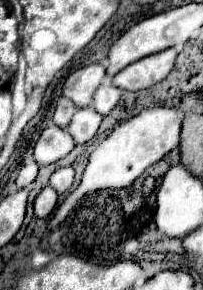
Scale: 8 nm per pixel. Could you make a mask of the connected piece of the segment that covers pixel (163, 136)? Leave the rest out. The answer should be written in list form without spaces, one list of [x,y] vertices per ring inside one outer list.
[[[154,105],[150,109],[140,111],[132,119],[120,123],[90,155],[86,171],[82,175],[80,185],[66,197],[59,205],[49,222],[49,230],[57,227],[77,205],[78,201],[86,193],[98,191],[98,189],[122,189],[130,187],[150,165],[160,161],[166,153],[170,153],[174,147],[178,147],[180,141],[180,129],[182,129],[184,113],[176,107],[168,105]]]

